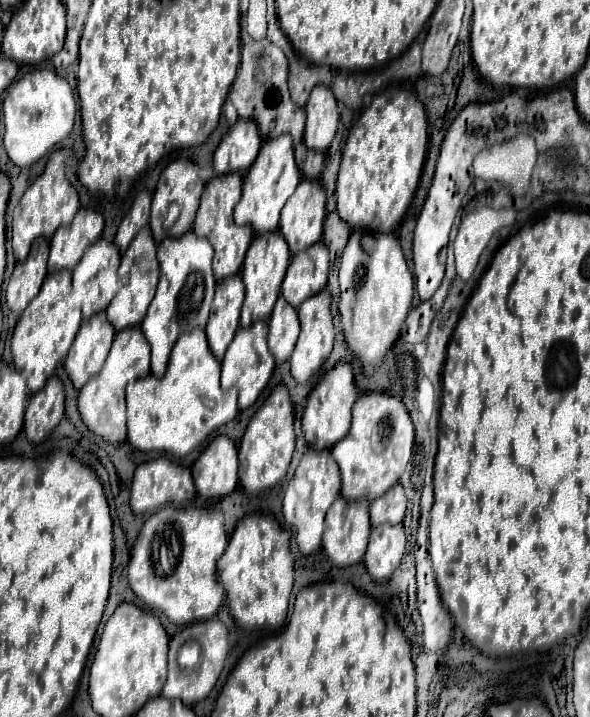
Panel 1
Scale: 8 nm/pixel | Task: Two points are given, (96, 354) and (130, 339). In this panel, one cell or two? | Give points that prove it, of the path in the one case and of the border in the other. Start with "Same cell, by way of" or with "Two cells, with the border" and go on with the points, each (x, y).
Two cells, with the border (79, 390), (88, 382), (90, 377), (96, 376), (103, 369), (117, 332)

